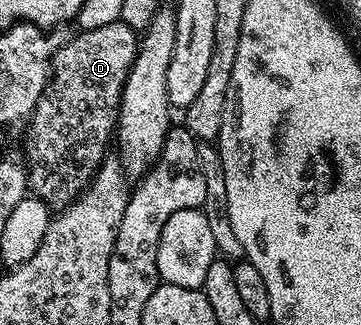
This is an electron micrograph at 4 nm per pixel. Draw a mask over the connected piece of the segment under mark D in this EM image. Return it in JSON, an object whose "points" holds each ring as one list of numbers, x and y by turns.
{"points":[[120,21,76,34,54,53,49,83,24,128,28,190,50,205,76,199,107,158,105,150,115,139,125,82,139,50,138,32]]}

